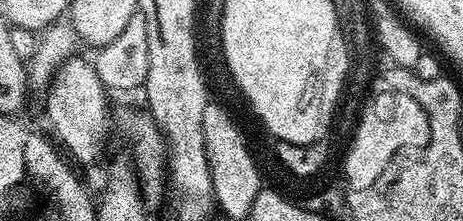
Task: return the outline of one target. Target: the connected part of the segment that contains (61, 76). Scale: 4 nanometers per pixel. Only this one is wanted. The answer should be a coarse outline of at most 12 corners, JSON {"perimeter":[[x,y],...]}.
{"perimeter":[[77,54],[48,85],[51,135],[80,164],[104,152],[110,96]]}

